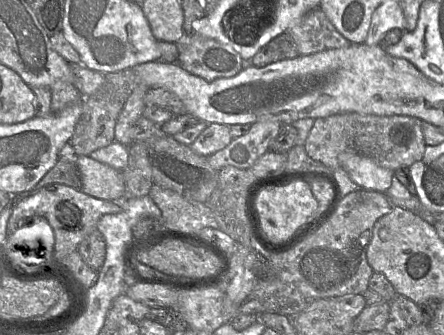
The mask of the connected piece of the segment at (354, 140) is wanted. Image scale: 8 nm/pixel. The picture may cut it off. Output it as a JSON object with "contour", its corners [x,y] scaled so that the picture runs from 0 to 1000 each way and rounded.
{"contour":[[[804,334],[752,340],[707,355],[682,436],[696,469],[745,510],[766,499],[764,460],[775,451],[797,451],[838,475],[858,499],[890,510],[950,478],[959,439],[950,367],[948,355],[917,343],[851,346]]]}

